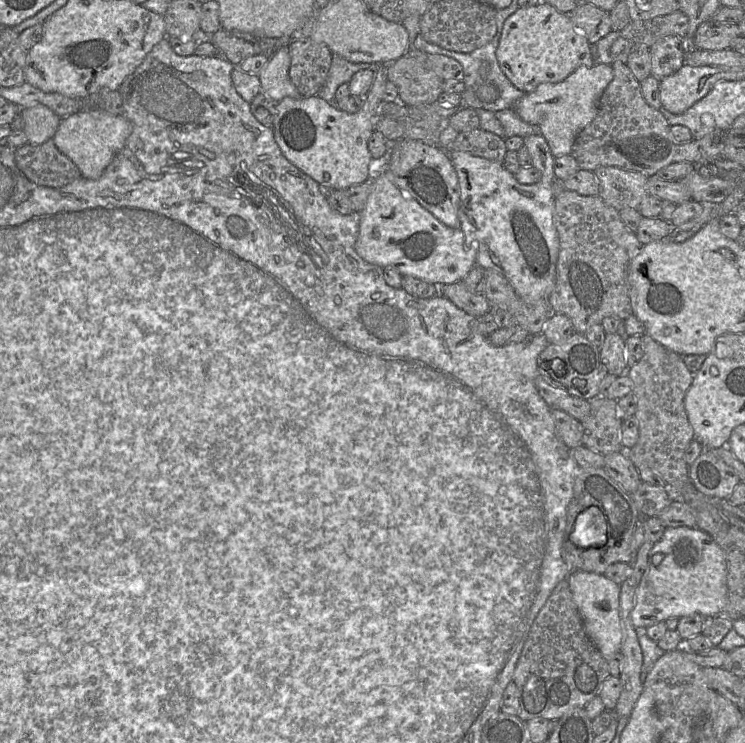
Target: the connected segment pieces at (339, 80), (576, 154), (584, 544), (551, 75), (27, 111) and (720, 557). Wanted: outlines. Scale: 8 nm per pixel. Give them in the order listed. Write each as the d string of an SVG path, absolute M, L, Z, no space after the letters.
M333 54L326 82L317 96L327 102L335 102L335 93L340 85L348 84L353 75L359 70L369 68L375 72L379 65L383 64L353 63Z
M614 61L611 66L613 79L600 98L598 113L578 134L572 146L570 155L580 169L595 171L602 166L613 166L650 177L672 163L688 162L697 166L723 158L727 131L716 127L699 140L685 144L674 142L670 125L659 110L646 103L640 83L628 66L621 61Z
M589 507L578 515L569 540L582 549L602 547L607 543L606 520L598 507Z
M544 2L519 7L505 20L496 58L506 77L524 93L532 92L542 83L561 82L580 66L594 65L586 36L574 26L568 14Z
M41 104L22 108L20 114L24 120L24 132L31 145L52 140L61 122L59 116Z
M666 528L648 557L648 567L636 591L631 620L637 630L669 618L717 616L728 602L725 553L714 539L698 528Z

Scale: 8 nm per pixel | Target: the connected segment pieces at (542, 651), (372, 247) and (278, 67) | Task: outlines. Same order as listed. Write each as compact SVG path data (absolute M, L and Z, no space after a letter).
M568 579L561 581L549 596L536 617L523 650L516 664L513 682L519 691L519 715L527 722L533 719L556 721L570 710L584 708L610 676L608 660L605 659L587 635L582 617L573 601Z
M383 169L373 180L372 190L364 209L356 240L356 252L366 262L381 268L392 268L403 276L413 276L436 286L462 282L476 265L474 249L467 242L462 230L451 228L439 221L410 195L404 193L394 182L392 174Z
M285 45L269 57L258 75L261 92L264 92L275 103L286 97L302 97L290 80L290 62L289 50Z

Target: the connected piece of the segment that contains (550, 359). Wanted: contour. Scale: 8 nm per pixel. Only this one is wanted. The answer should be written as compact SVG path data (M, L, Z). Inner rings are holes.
M574 333L561 344L549 344L538 357L538 372L549 384L567 391L574 397L583 399L600 396L600 384L608 374L600 358L600 348L580 333ZM574 379L586 380L586 386L578 390L574 386Z

